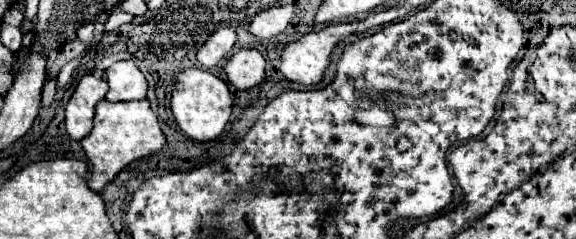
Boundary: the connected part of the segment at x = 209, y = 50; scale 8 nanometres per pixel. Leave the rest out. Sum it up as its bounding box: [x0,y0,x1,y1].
[197,28,235,70]

